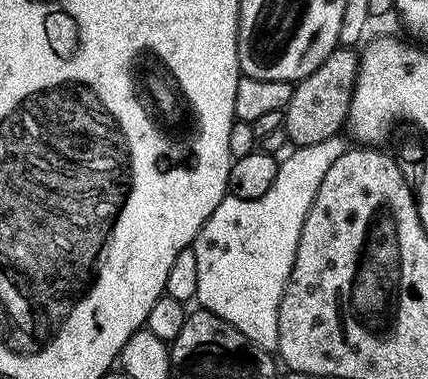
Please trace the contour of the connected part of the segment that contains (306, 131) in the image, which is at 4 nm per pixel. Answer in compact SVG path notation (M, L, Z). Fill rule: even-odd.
M340 46L329 54L317 70L294 83L290 102L284 111L284 128L292 145L313 145L327 141L329 137L336 136L342 131L346 125L358 70L358 53L354 49Z

